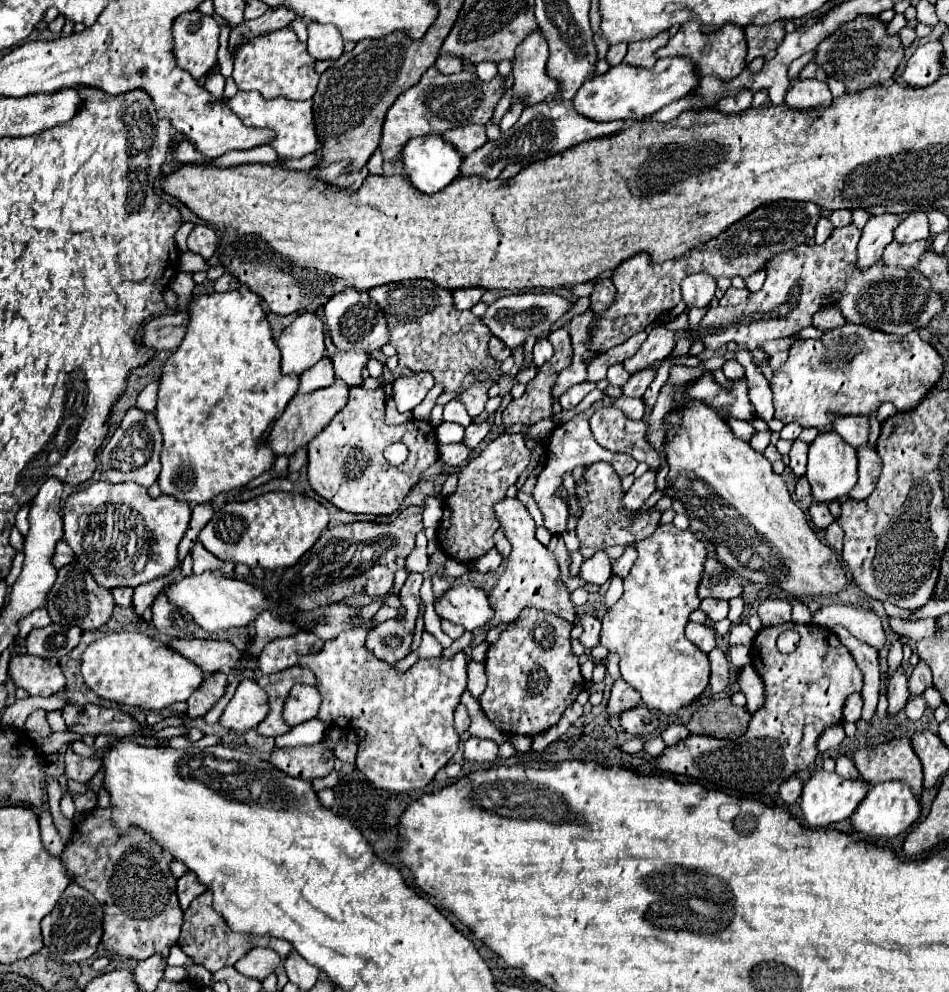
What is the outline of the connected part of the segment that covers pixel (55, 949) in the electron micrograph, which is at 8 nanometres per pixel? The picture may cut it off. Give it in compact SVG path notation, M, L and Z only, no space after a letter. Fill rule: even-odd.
M69 885L61 895L57 907L41 921L43 943L49 949L53 959L61 959L65 963L71 961L87 961L95 955L101 935L103 935L103 909L97 899L79 885Z

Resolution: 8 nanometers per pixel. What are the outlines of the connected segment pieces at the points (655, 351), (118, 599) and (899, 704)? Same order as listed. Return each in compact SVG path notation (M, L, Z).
M655 327L641 345L641 349L631 359L623 361L623 365L629 373L641 371L651 363L665 359L673 351L673 347L675 347L675 331L665 327Z
M115 587L113 589L113 597L115 597L115 603L117 605L129 607L131 605L131 599L133 599L133 589L129 589L129 587Z
M899 665L899 669L891 675L891 679L887 681L887 699L889 699L889 715L895 715L897 711L901 711L905 707L905 703L909 701L909 687L907 687L907 675L905 669Z

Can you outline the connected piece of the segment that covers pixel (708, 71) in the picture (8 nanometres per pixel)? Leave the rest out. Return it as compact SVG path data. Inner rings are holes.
M683 23L677 31L677 35L671 37L671 41L667 43L667 47L661 47L657 51L657 57L671 57L671 55L681 55L691 59L701 77L707 75L717 75L723 81L729 81L733 77L737 77L743 69L745 69L745 57L747 57L747 41L745 41L745 31L743 27L735 25L735 23L725 23L721 29L713 31L713 33L703 33L699 23Z

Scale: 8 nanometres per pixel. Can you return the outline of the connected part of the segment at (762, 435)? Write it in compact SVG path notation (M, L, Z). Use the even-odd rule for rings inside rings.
M757 431L757 433L753 433L753 437L751 437L751 445L757 449L757 451L765 451L765 447L769 445L769 439L771 439L771 433L769 431Z

